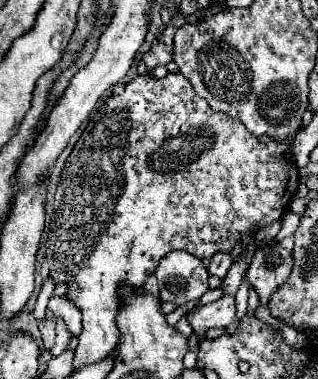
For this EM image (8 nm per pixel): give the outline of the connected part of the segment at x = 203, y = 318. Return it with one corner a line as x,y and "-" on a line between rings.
225,295
215,303
207,303
207,305
199,305
193,311
189,311
187,315
189,325
193,327
193,335
201,339
205,337
205,331
211,327
223,329
229,323
233,323
235,317
235,297
233,295

